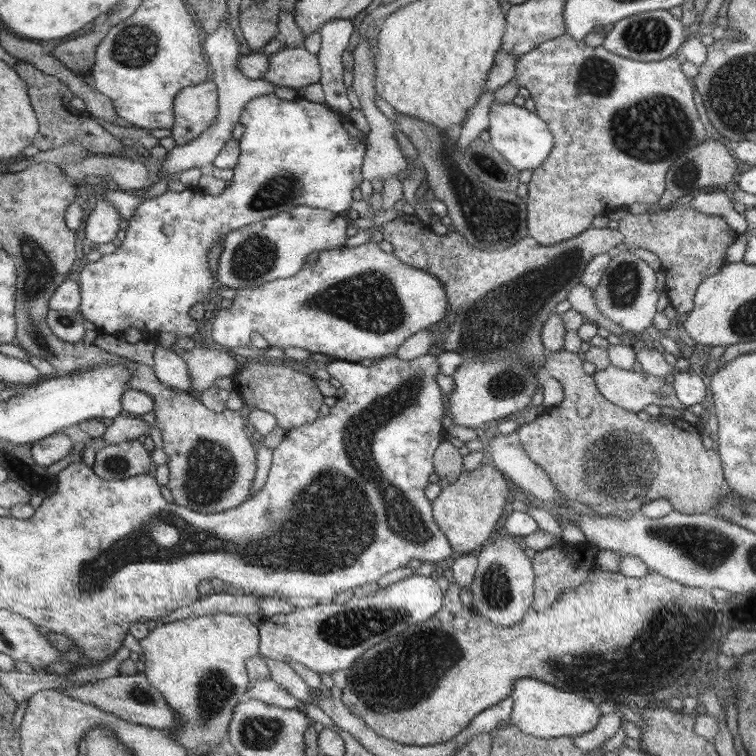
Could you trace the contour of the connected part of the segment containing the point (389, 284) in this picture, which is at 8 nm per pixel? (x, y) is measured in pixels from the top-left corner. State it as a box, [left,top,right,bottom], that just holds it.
[210,242,446,363]

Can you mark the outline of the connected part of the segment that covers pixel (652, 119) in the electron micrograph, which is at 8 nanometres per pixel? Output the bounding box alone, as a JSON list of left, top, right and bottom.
[513,32,706,246]

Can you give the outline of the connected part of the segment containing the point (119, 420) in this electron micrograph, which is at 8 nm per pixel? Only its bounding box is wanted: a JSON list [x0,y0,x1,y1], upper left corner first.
[102,416,151,445]

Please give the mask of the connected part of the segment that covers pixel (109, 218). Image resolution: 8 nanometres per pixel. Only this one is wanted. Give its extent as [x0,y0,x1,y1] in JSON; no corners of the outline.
[83,197,119,246]

